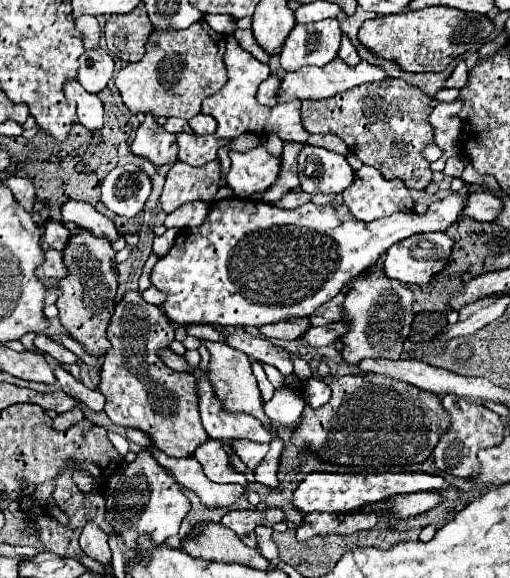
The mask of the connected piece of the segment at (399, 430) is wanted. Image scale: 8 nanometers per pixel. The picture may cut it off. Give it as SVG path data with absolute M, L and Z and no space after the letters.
M326 363L318 365L318 379L332 389L326 407L312 409L306 403L298 429L290 441L300 453L310 451L324 463L344 467L390 467L424 463L442 433L450 427L450 415L442 407L440 395L416 389L414 385L388 379L384 375L332 377Z

